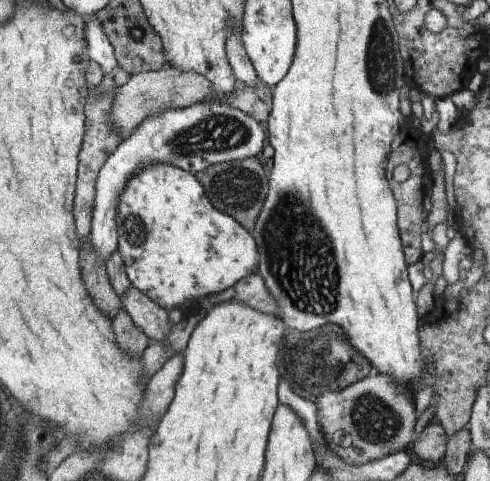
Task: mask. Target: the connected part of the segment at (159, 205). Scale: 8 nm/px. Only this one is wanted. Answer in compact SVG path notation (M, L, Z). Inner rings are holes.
M167 163L145 167L130 180L118 208L118 235L118 249L126 260L132 286L168 311L191 298L199 300L236 286L258 268L258 242L252 233L238 220L215 208L195 174Z

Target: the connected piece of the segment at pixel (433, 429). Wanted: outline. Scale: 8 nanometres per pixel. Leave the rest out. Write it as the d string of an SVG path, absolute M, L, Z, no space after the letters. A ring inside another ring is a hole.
M433 419L417 436L415 442L412 444L411 451L414 452L418 461L436 464L444 456L446 440L447 437L445 436L443 427Z

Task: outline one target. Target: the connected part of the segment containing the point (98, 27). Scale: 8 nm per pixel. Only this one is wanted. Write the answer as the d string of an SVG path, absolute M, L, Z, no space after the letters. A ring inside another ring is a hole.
M97 14L86 15L86 39L90 58L97 62L103 73L116 74L119 69L113 46Z

